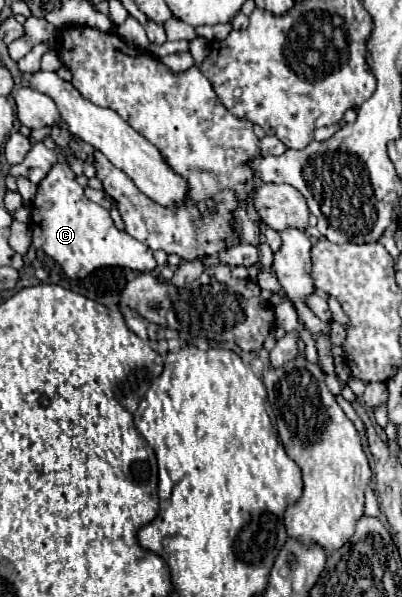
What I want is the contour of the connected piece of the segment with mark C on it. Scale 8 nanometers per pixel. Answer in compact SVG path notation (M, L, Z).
M65 161L55 163L39 183L33 201L33 229L41 229L41 233L33 233L33 247L43 249L51 259L55 259L71 279L83 279L99 267L127 267L133 271L155 269L153 251L129 233L119 231L109 209L91 203L85 197L83 187L75 181L75 173Z

